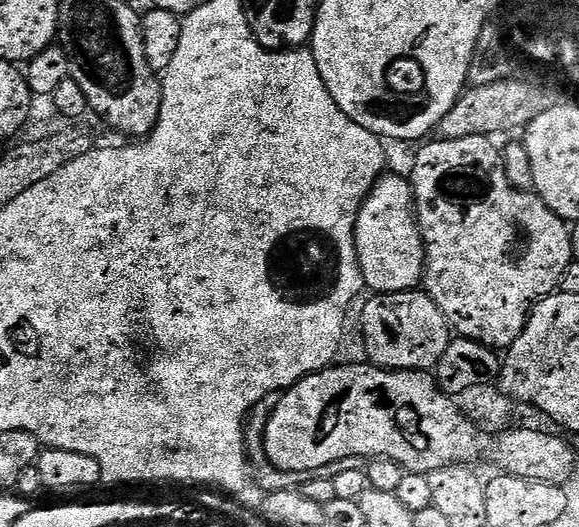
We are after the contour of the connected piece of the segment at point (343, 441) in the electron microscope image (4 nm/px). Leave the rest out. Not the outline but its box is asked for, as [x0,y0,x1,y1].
[266,362,475,474]

